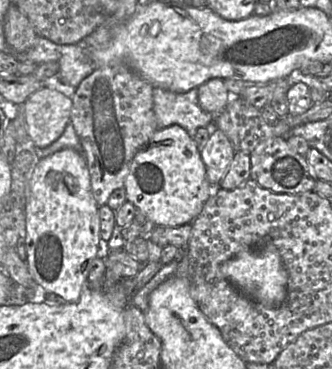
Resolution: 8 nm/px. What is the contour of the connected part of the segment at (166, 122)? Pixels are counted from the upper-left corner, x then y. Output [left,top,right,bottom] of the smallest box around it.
[153,87,213,139]

